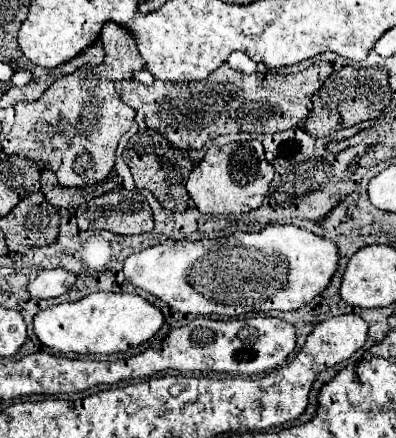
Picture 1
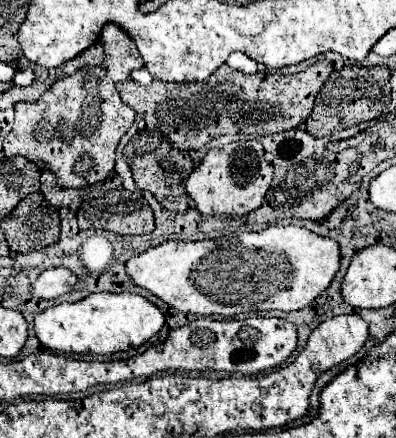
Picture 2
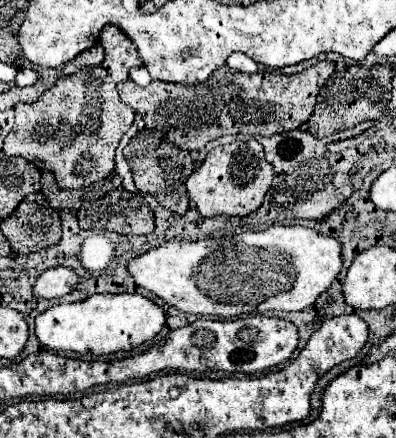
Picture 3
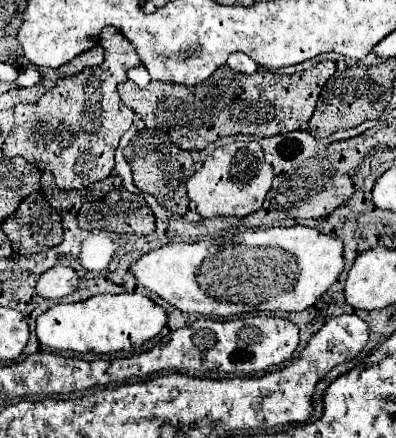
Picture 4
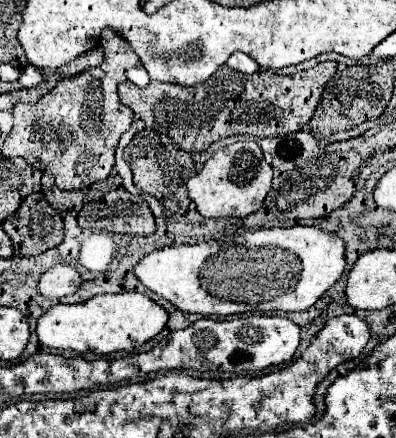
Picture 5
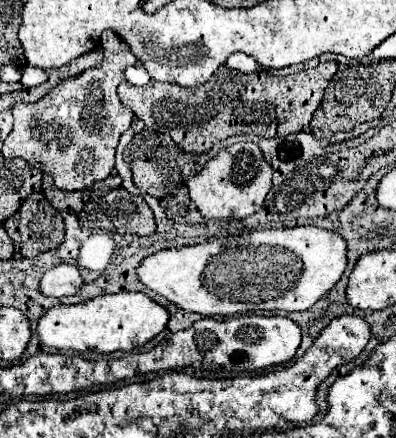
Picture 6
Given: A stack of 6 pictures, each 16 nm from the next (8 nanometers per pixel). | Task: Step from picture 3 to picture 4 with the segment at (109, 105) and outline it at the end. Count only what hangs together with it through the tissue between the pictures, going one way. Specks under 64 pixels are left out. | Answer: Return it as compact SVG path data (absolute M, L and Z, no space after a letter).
M104 28L100 34L100 44L104 48L106 60L104 64L96 68L84 68L82 72L60 78L52 90L48 90L38 102L34 104L16 104L14 106L14 128L6 136L2 152L6 156L22 156L30 164L36 164L42 172L52 172L56 178L58 188L62 190L74 190L74 188L86 188L92 182L104 180L112 168L114 168L114 150L118 146L120 136L132 126L134 112L124 106L118 98L116 86L118 82L128 80L128 70L142 66L142 60L138 58L136 50L132 48L132 42L128 42L122 32L116 32L114 28Z

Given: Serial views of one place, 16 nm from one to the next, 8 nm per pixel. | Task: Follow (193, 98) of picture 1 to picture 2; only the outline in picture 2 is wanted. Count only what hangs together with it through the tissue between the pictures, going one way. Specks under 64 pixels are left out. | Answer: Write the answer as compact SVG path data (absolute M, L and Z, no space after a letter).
M316 62L304 72L288 76L276 72L256 72L248 76L222 64L208 80L196 84L154 80L150 86L142 86L134 80L124 80L116 84L116 90L124 104L144 116L148 128L168 136L176 148L200 150L206 142L222 134L276 134L298 128L312 112L314 96L330 74L330 62Z

